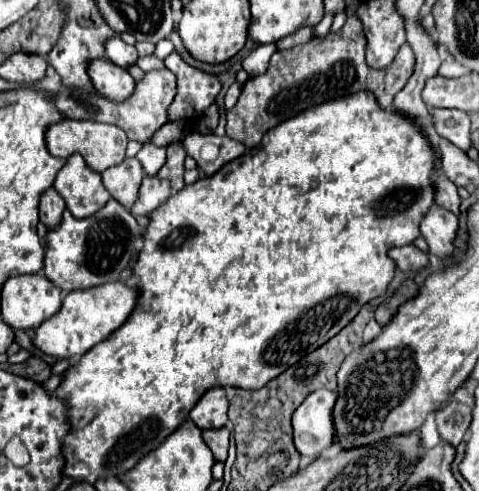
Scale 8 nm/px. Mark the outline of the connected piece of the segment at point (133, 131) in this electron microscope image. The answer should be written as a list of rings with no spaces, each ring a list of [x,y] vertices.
[[[163,69],[145,73],[145,77],[137,83],[135,93],[123,103],[113,103],[101,97],[99,93],[89,93],[83,89],[61,89],[57,93],[55,105],[69,119],[93,119],[99,123],[113,123],[121,127],[129,139],[147,143],[153,137],[153,133],[167,121],[167,107],[171,105],[173,97],[175,97],[175,77],[173,73],[169,73],[169,69]]]

